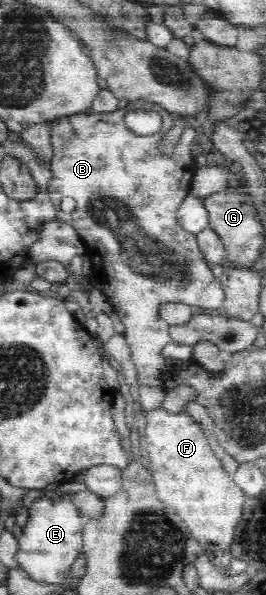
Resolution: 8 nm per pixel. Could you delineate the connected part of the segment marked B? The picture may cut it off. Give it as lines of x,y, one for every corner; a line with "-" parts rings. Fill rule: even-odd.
141,100
128,103
125,109
113,112
75,113
50,122
54,158
50,164
52,179
46,190
53,207
56,208
56,219
70,224
78,232
79,238
86,245
84,255
89,257
97,268
103,268
105,276
109,276
97,278
93,286
103,293
127,328
123,335
130,346
130,359
136,368
135,384
161,389
161,374
166,368
165,357
161,352
172,342
172,338
171,325
160,316
160,307
166,303
183,303
199,308
217,309
224,301
224,290
219,279
213,275
205,255
201,255
196,236
183,230
177,220
178,209
190,192
191,178
198,172
195,159
191,158
191,146
197,138
196,132
191,127
185,128
177,151
171,157
165,157
159,151
159,143
175,126
175,118
162,106
-
137,108
154,110
160,114
161,130
156,134
138,136
127,129
125,115
-
63,198
73,198
75,210
61,210

